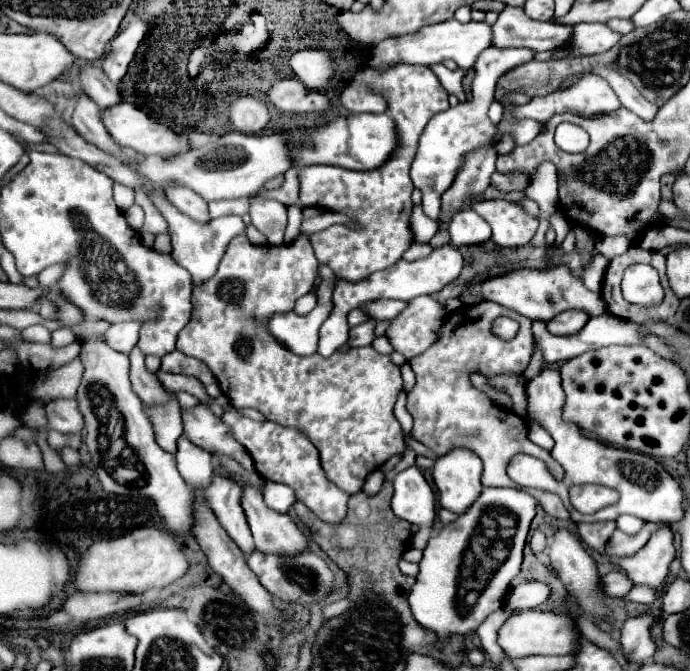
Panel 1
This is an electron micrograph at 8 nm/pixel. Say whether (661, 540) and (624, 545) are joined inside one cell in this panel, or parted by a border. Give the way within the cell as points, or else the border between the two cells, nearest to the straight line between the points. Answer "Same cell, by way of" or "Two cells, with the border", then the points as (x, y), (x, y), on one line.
Two cells, with the border (612, 559), (631, 558), (631, 555), (637, 554), (648, 543), (648, 540), (651, 538), (651, 535), (657, 529), (660, 529), (661, 527), (670, 526)

